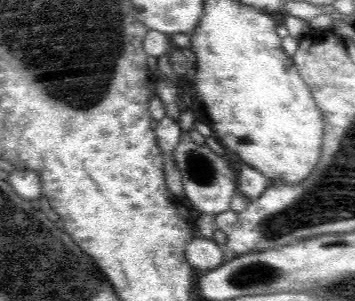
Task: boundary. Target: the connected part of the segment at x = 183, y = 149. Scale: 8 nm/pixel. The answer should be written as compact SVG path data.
M183 132L174 151L174 161L182 178L184 197L190 201L193 210L215 215L231 209L232 197L238 192L237 170L228 166L223 152L214 143L200 146L192 140L189 132Z

